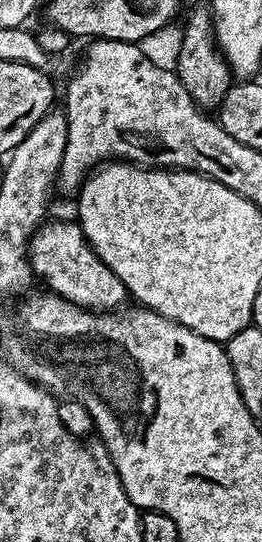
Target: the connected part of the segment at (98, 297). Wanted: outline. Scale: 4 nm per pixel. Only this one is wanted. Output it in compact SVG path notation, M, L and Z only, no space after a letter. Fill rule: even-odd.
M43 222L30 239L28 258L30 270L47 283L53 294L64 297L69 303L84 307L87 311L116 311L127 302L128 292L124 281L112 273L90 247L86 234L77 222L50 223Z

